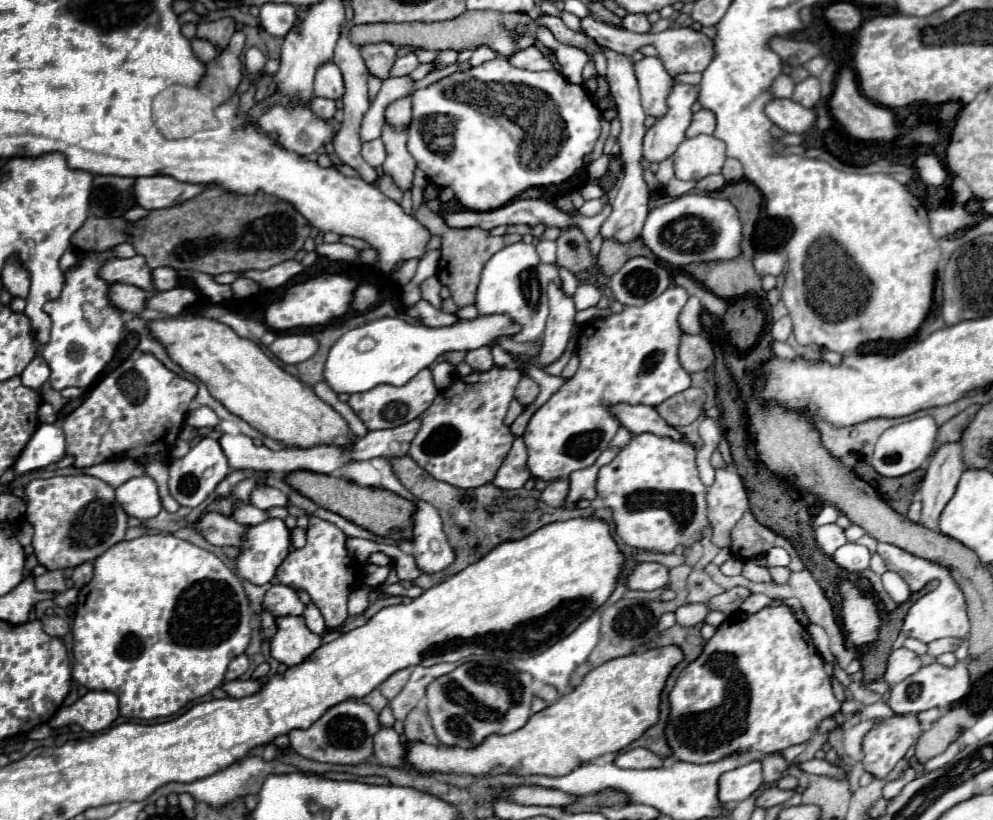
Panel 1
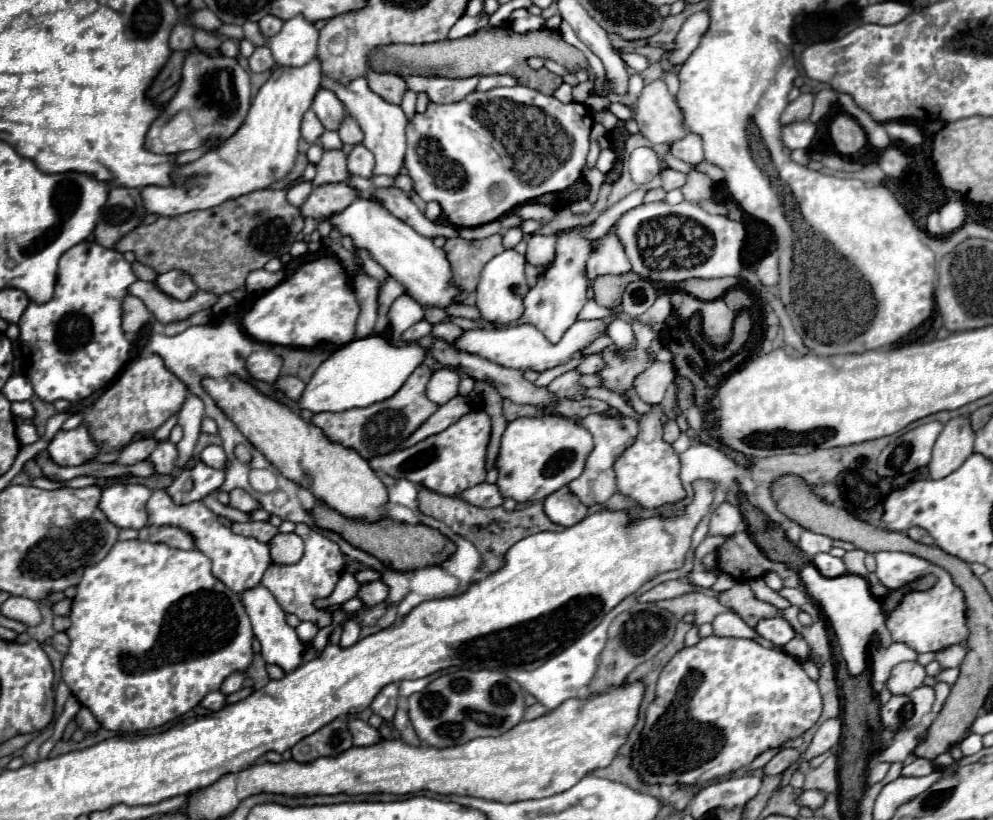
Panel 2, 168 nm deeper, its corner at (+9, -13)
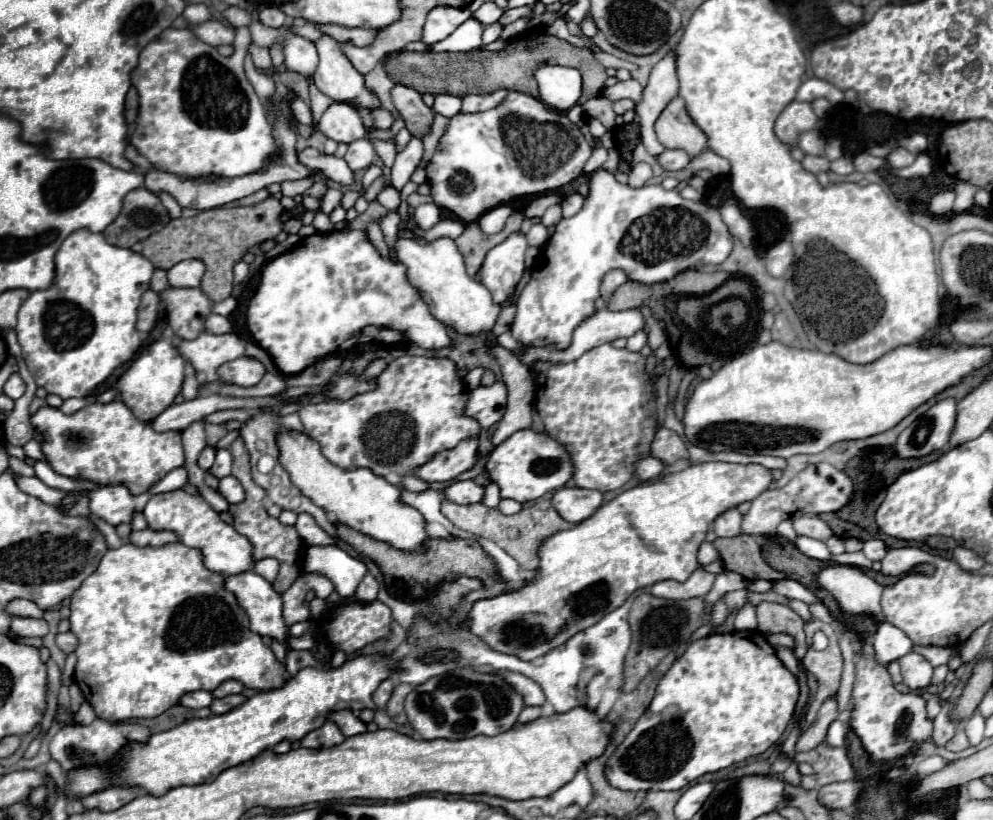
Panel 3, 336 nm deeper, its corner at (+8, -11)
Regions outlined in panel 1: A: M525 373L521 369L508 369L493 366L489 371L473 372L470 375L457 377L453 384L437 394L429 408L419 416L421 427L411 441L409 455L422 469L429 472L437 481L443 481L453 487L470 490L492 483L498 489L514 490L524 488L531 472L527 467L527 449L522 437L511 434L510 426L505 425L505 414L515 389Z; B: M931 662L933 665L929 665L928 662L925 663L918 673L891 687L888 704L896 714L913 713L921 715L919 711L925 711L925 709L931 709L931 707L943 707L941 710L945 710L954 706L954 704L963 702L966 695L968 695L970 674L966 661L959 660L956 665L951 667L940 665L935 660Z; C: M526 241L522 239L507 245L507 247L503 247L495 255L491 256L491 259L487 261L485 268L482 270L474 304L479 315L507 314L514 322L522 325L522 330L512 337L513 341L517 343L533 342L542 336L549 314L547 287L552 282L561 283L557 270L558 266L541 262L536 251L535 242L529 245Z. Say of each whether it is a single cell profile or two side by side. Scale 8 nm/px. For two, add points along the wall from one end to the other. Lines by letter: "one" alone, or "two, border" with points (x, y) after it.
A: two, border (516, 438), (498, 467), (492, 482)
B: one
C: one

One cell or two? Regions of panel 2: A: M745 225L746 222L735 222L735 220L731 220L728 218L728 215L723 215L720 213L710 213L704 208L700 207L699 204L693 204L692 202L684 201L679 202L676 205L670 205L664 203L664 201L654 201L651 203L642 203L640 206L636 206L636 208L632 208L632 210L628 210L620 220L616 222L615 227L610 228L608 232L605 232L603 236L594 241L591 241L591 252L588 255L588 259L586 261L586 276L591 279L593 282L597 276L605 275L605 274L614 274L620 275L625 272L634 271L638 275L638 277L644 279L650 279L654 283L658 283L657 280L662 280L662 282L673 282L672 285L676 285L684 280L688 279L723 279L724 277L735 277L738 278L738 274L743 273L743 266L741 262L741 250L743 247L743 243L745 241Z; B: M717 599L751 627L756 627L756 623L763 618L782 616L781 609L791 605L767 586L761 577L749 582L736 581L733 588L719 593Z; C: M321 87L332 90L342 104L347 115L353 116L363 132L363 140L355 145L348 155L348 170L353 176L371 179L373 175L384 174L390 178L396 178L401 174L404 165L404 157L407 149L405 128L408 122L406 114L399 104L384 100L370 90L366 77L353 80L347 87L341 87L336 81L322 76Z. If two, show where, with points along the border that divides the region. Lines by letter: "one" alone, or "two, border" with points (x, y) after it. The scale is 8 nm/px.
A: two, border (615, 227), (615, 233), (623, 244), (631, 270)
B: two, border (748, 582), (751, 591), (759, 599), (780, 609)
C: two, border (361, 142), (373, 155), (373, 174)

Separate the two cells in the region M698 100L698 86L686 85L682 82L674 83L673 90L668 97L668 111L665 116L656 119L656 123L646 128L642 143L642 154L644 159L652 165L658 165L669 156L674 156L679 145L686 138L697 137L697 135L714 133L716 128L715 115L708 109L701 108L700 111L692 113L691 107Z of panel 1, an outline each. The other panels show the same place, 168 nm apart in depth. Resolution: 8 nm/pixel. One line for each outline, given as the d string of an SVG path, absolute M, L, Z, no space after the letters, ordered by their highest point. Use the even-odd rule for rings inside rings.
M674 83L668 97L668 111L656 119L656 123L646 128L642 143L644 159L658 165L669 156L674 156L679 145L685 140L685 132L691 123L691 107L698 100L698 86Z
M701 108L700 111L693 114L691 123L687 127L687 132L685 132L685 138L689 139L702 134L711 135L714 133L715 128L716 120L714 113L708 109Z

